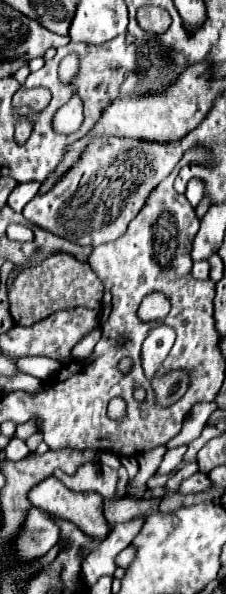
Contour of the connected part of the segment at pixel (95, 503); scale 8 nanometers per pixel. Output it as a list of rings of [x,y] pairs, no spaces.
[[[49,476],[33,486],[27,498],[33,506],[73,522],[89,538],[105,538],[111,530],[103,516],[103,498],[99,494],[77,494],[65,490],[55,476]]]

